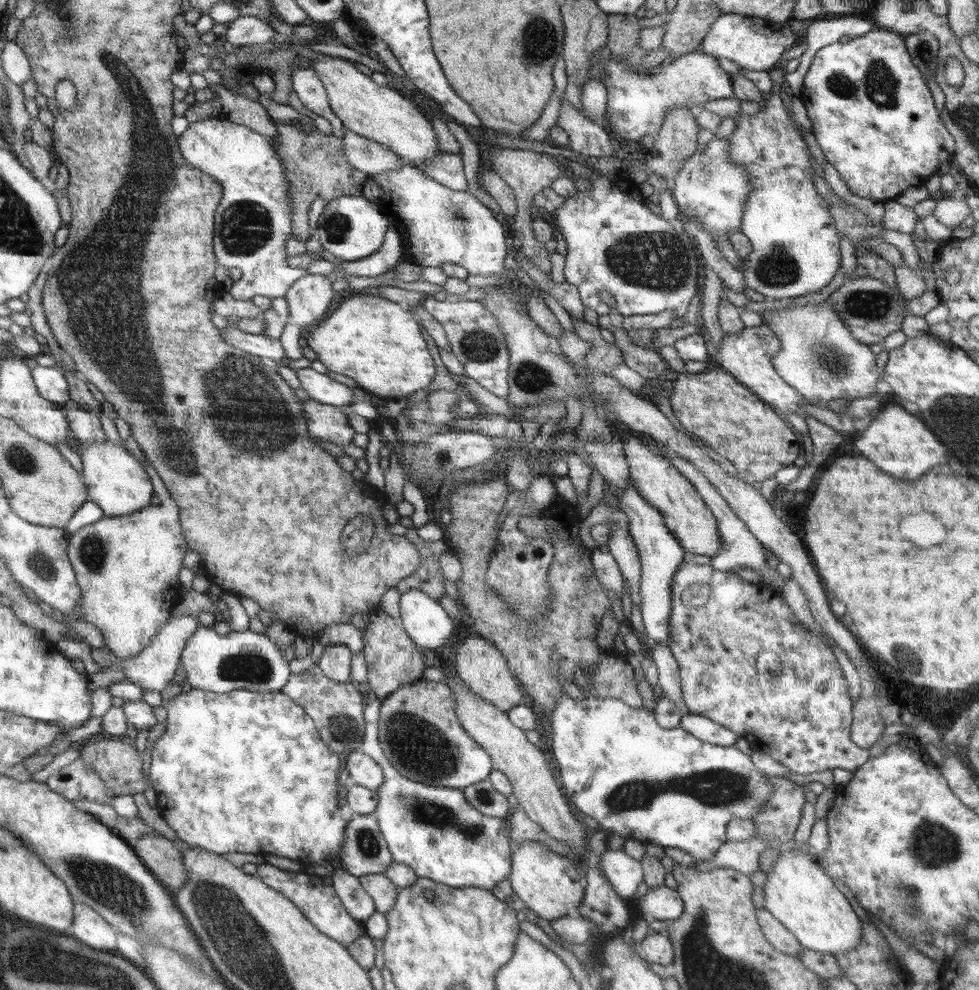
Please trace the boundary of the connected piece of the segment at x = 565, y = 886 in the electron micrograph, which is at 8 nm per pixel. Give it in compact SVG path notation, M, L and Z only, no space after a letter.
M524 841L519 845L512 842L512 856L511 856L511 873L507 876L510 880L513 891L525 902L527 910L534 910L537 916L545 918L549 922L556 920L561 916L578 917L578 904L582 902L584 896L584 888L578 884L578 870L576 866L552 849L546 848L544 843L540 841Z

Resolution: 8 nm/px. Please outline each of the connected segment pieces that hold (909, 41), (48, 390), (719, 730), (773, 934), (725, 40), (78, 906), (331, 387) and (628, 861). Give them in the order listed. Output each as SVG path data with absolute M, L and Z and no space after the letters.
M923 30L916 34L905 35L905 45L912 57L913 63L920 69L924 82L928 78L938 78L940 74L937 66L939 52L938 39L931 33Z
M37 365L31 373L34 374L35 385L39 389L40 396L46 400L63 406L71 399L68 378L64 377L60 367Z
M691 713L683 716L680 728L702 742L722 748L734 748L734 744L739 739L739 736L736 736L731 730L716 724L716 722L708 718Z
M758 908L755 910L758 924L761 926L762 932L766 940L775 946L784 954L799 958L799 954L803 951L803 946L798 939L790 932L771 912L766 908Z
M721 14L712 23L697 51L709 54L716 59L728 58L740 67L754 70L754 72L770 71L778 67L782 53L798 44L799 40L799 31L788 26L744 15Z
M75 902L72 936L92 948L117 952L117 929L108 924L102 915L87 904Z
M311 367L295 370L302 390L306 390L312 400L320 401L335 407L348 406L354 395L350 387L329 378L327 374L320 374Z
M623 849L602 852L599 867L601 874L622 898L634 896L638 884L643 881L642 863L628 856Z

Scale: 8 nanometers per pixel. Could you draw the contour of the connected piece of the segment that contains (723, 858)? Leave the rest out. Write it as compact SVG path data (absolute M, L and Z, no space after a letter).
M754 836L751 839L734 842L726 841L710 859L714 868L733 868L749 876L759 870L759 857L768 850L767 838Z

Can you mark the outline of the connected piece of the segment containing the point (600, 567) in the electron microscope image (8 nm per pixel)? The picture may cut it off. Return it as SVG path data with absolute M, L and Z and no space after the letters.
M599 548L592 551L592 560L599 585L604 585L604 588L608 590L612 597L616 597L618 601L621 601L625 580L622 577L622 571L620 571L616 559L612 554L602 552Z

